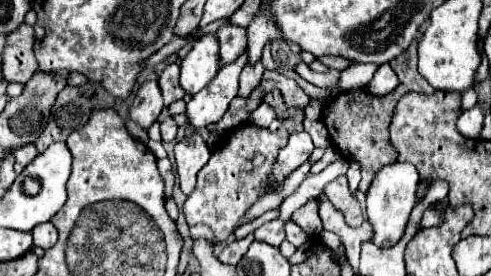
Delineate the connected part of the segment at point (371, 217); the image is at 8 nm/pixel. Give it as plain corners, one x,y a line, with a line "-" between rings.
394,162
394,164
378,170
378,176
374,178
374,182
366,194
366,214
368,214
368,222
374,230
372,242
376,246
392,248
404,236
410,212
416,206
418,184
420,184
418,170
408,162

